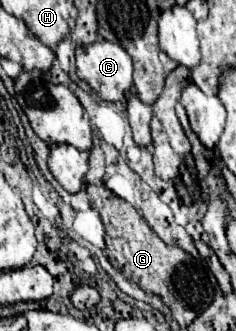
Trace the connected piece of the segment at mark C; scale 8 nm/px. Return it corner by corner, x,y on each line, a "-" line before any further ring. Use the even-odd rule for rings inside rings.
106,40
94,42
90,46
80,46
76,48
76,66
78,78
88,82
102,100
126,104
126,92
132,88
132,58
124,48

